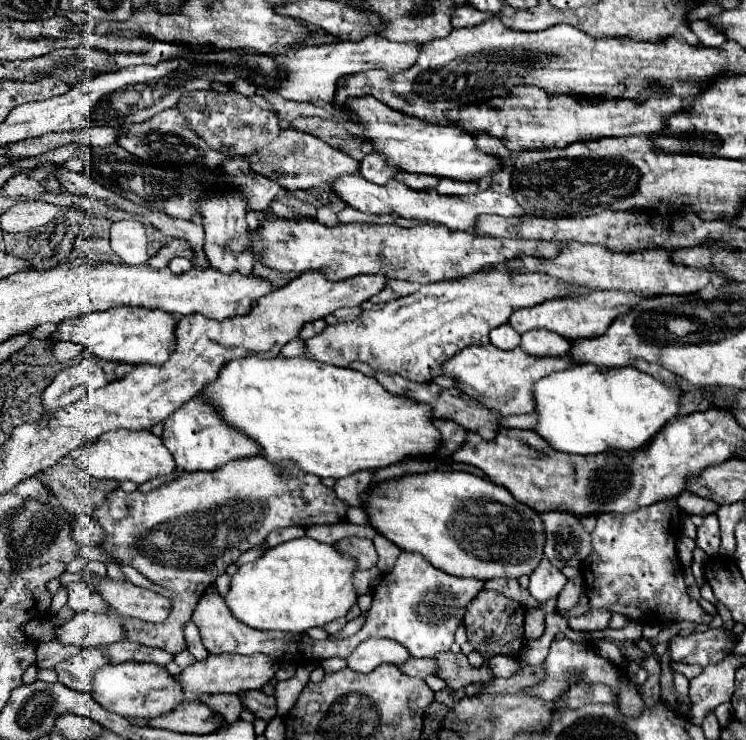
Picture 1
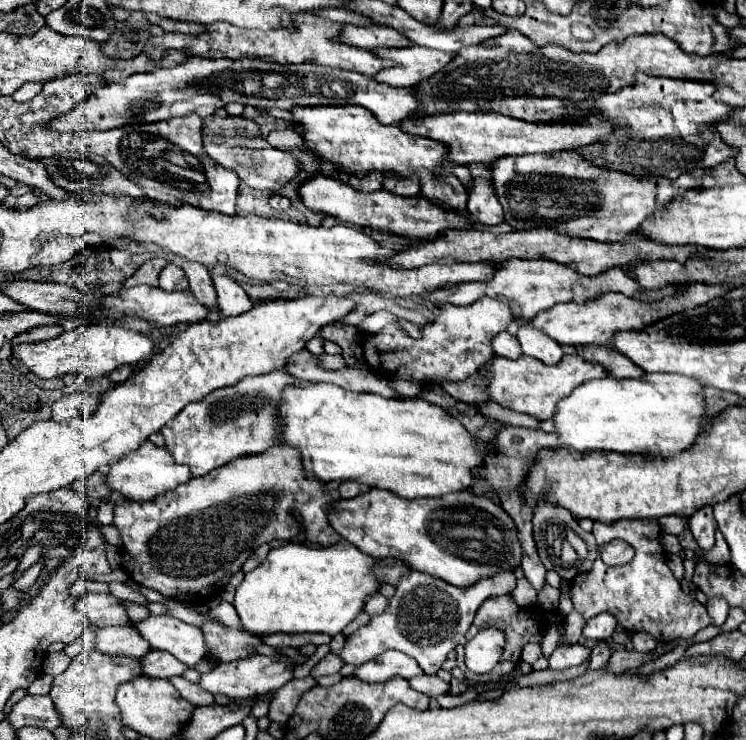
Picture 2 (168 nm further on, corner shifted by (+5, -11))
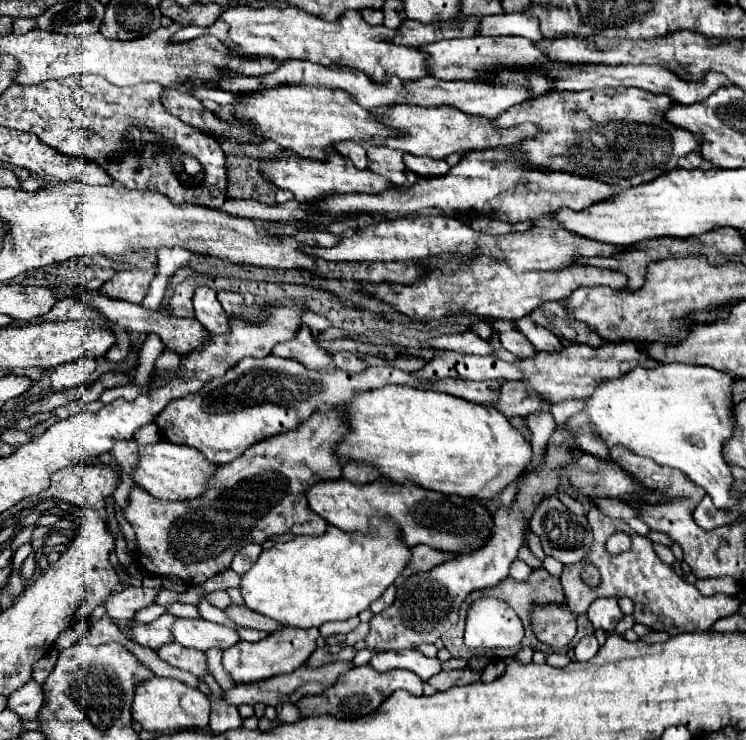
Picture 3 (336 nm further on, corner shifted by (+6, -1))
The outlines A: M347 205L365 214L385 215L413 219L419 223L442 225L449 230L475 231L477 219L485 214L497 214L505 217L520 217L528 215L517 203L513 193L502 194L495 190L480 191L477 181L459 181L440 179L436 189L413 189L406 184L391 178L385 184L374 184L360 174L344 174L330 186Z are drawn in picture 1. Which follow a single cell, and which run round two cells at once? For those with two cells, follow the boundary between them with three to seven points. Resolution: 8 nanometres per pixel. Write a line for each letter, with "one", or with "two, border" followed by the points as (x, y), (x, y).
A: two, border (436, 189), (440, 192), (454, 195), (467, 195), (479, 191)

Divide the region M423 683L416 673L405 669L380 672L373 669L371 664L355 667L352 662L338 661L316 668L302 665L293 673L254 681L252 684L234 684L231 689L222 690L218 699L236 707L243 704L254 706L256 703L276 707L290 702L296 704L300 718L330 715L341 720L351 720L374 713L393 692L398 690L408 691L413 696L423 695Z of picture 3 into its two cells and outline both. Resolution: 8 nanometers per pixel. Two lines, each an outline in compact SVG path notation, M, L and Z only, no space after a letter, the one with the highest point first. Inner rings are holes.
M346 661L329 663L328 665L323 665L323 667L316 668L302 665L293 673L281 674L268 680L254 681L252 684L234 684L231 689L222 690L222 694L218 696L218 699L222 700L223 703L235 705L236 707L243 704L254 706L256 703L263 703L265 706L272 707L288 702L297 704L301 696L306 697L307 695L324 693L330 685L333 685L334 681L337 681L341 674L353 667L352 662Z
M371 664L361 667L353 667L341 674L333 685L321 694L307 695L299 698L296 707L300 713L300 718L330 715L341 720L359 719L359 717L369 716L376 709L398 690L408 691L413 696L423 695L423 680L416 673L405 669L392 669L387 672L376 671Z

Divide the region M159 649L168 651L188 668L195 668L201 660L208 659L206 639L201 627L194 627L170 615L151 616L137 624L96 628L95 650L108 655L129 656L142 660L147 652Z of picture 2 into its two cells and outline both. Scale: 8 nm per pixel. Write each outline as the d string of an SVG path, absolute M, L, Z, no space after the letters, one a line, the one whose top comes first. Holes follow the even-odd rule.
M170 615L151 616L135 624L153 649L168 651L188 668L208 659L206 639L201 627L194 627Z
M131 623L127 626L109 626L96 628L96 645L95 650L101 651L101 653L106 653L108 655L116 656L129 656L135 657L135 659L142 660L143 656L147 652L153 651L150 643L140 635L135 624Z

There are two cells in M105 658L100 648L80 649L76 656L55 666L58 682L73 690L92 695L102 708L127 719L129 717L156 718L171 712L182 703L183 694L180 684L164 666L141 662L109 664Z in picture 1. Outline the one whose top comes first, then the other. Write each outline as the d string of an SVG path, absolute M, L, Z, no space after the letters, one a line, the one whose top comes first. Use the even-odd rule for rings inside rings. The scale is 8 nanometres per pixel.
M100 648L80 649L76 656L59 662L55 666L58 682L68 688L92 695L94 693L94 675L99 668L107 665L106 656Z
M152 663L109 664L99 668L94 675L94 693L92 698L102 708L129 717L151 719L171 712L183 701L180 684L171 676L164 666Z

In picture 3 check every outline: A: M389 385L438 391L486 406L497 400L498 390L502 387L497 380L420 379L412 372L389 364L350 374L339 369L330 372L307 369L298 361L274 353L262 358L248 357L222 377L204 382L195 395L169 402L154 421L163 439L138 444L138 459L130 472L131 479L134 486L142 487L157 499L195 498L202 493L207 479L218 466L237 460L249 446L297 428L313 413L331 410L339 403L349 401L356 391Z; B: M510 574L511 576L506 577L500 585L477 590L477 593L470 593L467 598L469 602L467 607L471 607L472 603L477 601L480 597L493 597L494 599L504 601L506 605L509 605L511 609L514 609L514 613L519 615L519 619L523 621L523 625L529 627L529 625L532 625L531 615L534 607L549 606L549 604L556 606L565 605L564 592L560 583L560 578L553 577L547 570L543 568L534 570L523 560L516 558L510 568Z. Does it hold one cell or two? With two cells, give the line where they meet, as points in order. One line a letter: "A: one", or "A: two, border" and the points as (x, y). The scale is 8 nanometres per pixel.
A: two, border (163, 439), (188, 444), (208, 460), (218, 465)
B: two, border (533, 569), (526, 580), (518, 580), (511, 576)

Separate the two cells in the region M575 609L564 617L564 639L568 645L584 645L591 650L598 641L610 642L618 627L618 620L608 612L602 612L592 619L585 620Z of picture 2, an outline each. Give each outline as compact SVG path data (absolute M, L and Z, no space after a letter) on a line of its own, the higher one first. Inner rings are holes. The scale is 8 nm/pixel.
M575 609L564 617L565 620L565 631L564 631L564 639L565 642L567 642L568 645L570 644L579 644L584 645L591 650L594 648L594 645L598 643L596 639L586 639L583 637L583 627L585 625L585 619L580 615L580 613L577 613Z
M602 612L592 619L586 620L583 627L583 637L588 639L596 639L596 641L610 642L615 633L616 627L618 627L618 620L614 615L608 612Z

